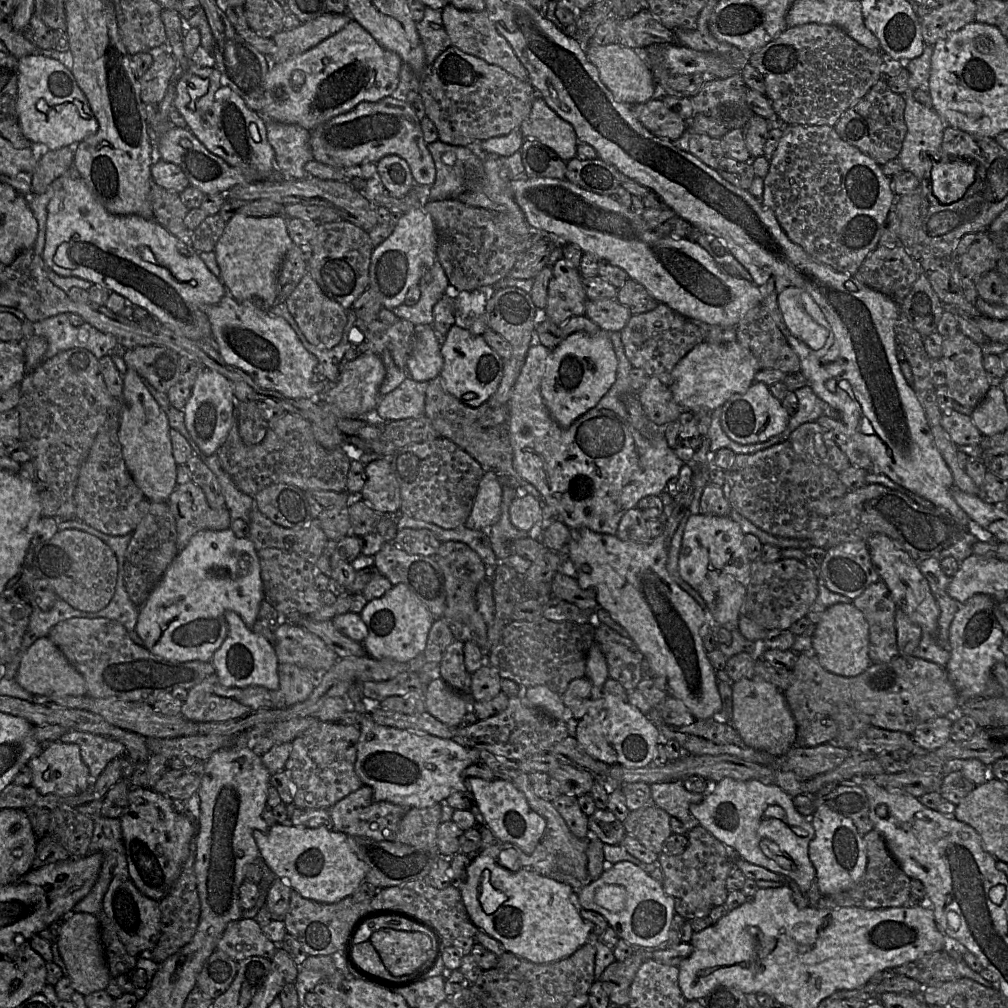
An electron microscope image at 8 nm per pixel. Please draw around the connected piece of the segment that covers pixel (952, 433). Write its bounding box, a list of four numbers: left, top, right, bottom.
[941,409,984,446]

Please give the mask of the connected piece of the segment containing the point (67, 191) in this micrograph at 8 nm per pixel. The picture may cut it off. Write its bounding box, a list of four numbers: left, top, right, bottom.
[42,177,227,341]

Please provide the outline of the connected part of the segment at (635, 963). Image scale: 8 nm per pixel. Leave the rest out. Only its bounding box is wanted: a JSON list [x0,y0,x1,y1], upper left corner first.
[600,948,657,1006]

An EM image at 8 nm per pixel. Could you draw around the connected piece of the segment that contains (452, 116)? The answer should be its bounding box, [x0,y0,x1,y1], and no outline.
[418,45,538,147]

